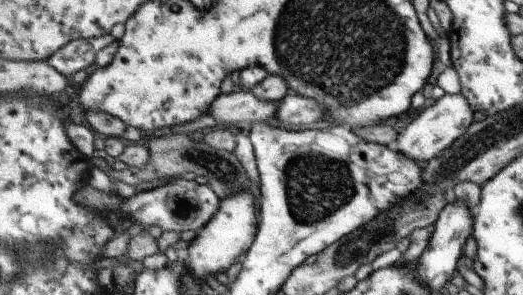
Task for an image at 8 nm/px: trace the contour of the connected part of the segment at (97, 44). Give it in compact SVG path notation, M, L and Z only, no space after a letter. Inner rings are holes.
M113 34L74 40L47 60L50 65L54 66L54 69L71 78L75 69L89 68L89 64L96 57L96 54L113 41L116 41L116 37Z

